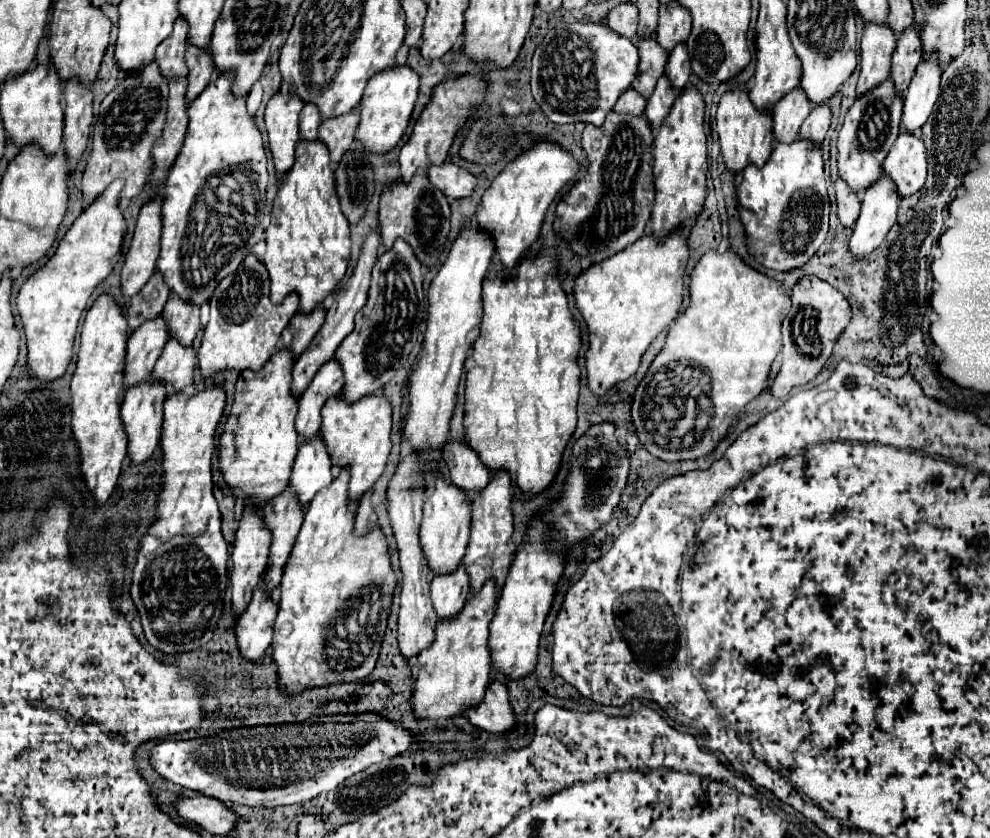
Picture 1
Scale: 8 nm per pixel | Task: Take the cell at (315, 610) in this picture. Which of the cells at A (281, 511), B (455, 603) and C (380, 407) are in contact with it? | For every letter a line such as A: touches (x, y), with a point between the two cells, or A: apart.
A: touches (297, 533)
B: apart
C: touches (348, 484)

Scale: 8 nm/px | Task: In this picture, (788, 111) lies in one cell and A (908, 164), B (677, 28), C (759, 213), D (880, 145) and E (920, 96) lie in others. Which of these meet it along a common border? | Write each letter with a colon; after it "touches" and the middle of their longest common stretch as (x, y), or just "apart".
A: apart
B: apart
C: touches (787, 141)
D: apart
E: apart

